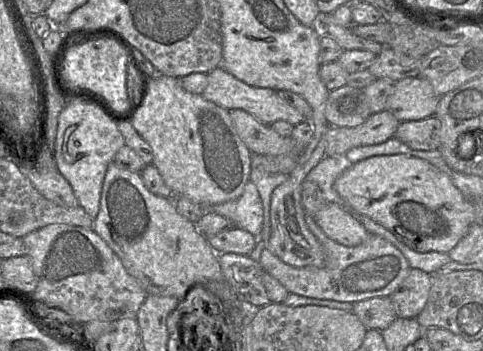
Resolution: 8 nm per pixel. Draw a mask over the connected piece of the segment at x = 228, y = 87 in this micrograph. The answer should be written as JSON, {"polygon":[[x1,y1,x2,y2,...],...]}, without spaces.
{"polygon":[[217,67,207,74,208,84,201,94,206,100,227,110,241,109,252,115,259,122,270,125,276,121,285,121,295,126,306,121,304,116,282,99,277,91,258,88,238,80,223,67]]}

